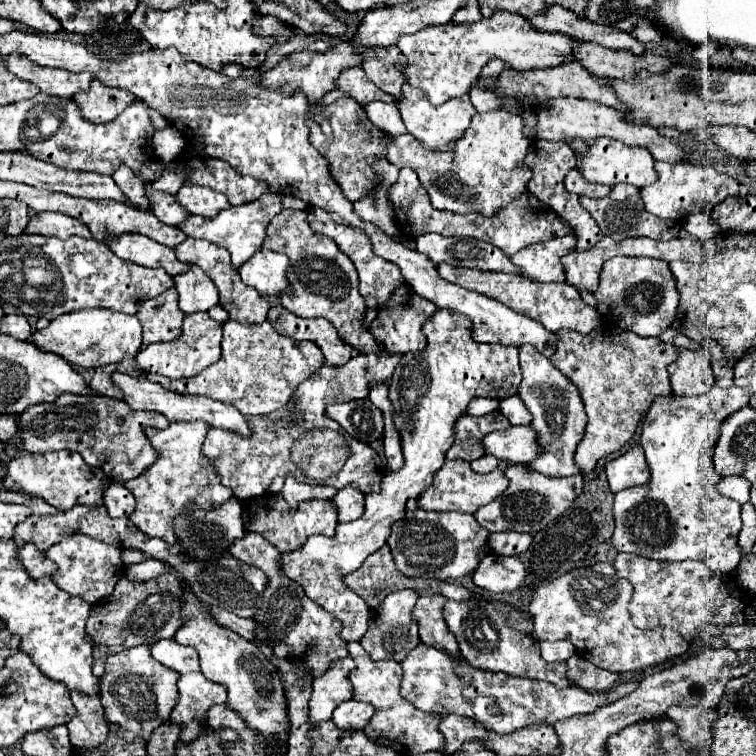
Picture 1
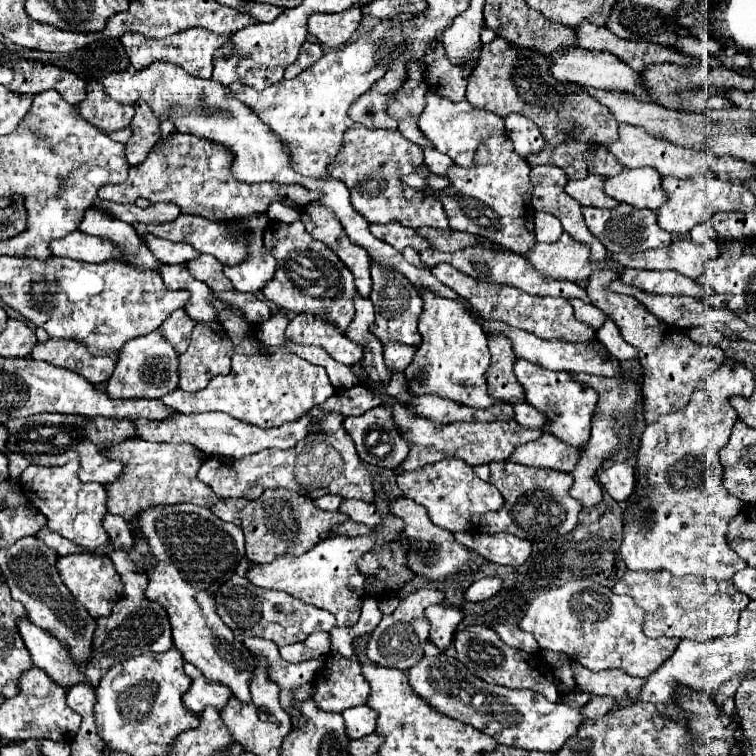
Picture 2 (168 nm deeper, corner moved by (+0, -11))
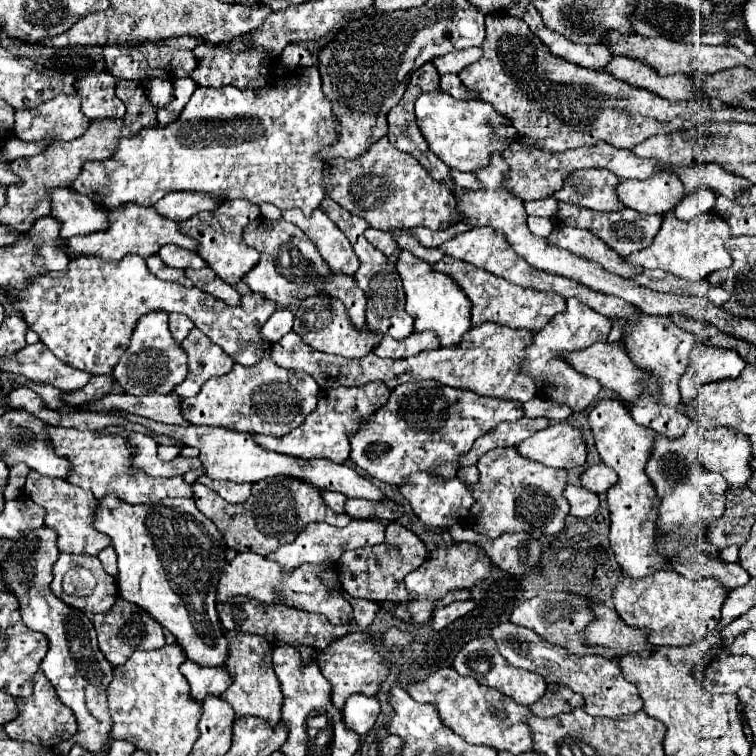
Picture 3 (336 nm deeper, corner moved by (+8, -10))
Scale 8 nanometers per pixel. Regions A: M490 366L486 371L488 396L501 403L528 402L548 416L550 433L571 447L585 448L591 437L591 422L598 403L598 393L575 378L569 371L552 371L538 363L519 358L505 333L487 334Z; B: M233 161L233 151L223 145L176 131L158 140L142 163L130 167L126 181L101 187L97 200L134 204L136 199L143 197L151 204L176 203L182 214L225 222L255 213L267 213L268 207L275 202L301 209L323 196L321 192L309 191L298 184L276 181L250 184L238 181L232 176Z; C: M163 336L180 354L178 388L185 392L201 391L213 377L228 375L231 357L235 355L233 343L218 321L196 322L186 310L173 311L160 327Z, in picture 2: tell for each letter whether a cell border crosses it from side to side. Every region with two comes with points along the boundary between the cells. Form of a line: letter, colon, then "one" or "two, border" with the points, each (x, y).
A: two, border (519, 358), (513, 364), (512, 369), (515, 378), (524, 389), (526, 401)
B: one
C: two, border (197, 322), (190, 333), (187, 348), (180, 354)

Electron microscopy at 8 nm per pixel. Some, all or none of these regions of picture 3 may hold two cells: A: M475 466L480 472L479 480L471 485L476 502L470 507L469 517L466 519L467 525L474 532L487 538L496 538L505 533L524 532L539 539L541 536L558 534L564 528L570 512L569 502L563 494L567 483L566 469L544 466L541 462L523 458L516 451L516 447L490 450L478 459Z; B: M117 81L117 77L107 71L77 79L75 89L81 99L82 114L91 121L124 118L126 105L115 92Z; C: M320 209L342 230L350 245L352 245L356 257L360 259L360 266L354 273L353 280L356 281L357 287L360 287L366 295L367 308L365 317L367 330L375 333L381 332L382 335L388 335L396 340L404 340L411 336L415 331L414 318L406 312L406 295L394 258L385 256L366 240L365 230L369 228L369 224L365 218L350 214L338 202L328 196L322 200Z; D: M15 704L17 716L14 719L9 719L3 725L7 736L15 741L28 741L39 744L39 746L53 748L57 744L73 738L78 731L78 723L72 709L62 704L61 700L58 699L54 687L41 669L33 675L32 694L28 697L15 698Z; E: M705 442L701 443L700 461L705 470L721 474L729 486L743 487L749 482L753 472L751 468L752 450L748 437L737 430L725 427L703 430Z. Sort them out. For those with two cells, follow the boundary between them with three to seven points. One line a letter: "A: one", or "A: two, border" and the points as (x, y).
A: one
B: one
C: one
D: one
E: one

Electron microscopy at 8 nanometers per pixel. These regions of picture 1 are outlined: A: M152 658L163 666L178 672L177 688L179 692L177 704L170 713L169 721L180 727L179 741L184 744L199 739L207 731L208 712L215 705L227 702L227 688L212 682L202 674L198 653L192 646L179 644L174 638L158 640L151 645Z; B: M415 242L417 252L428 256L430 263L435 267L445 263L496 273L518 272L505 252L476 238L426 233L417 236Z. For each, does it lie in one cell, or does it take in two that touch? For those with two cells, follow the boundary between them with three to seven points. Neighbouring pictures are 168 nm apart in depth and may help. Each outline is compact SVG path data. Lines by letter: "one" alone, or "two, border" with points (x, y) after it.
A: one
B: one

